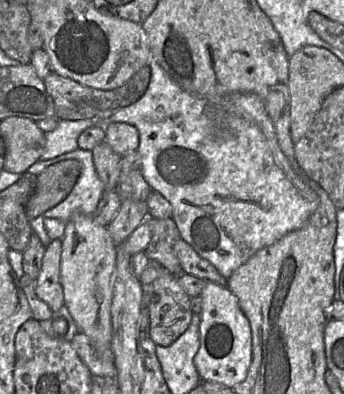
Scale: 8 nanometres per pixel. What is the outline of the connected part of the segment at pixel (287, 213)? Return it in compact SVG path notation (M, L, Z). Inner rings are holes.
M151 50L149 66L150 82L140 99L104 120L59 120L53 131L45 133L46 145L41 158L48 162L78 149L78 137L89 127L99 126L105 131L112 122L135 126L139 131L137 151L143 178L152 191L159 192L171 203L172 218L181 238L229 280L232 273L256 252L303 227L318 208L319 196L295 172L281 150L274 124L260 96L236 92L227 95L221 104L213 104L180 87L151 56ZM242 118L252 121L253 126Z

